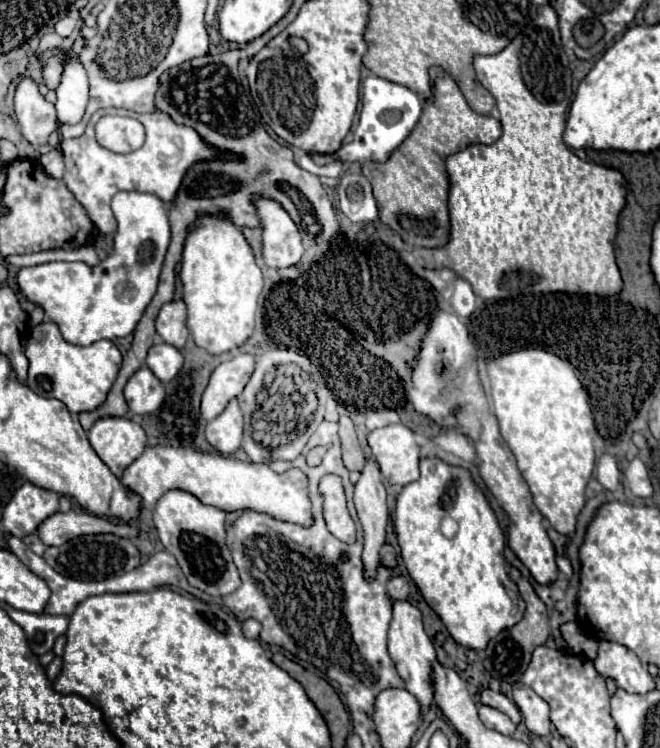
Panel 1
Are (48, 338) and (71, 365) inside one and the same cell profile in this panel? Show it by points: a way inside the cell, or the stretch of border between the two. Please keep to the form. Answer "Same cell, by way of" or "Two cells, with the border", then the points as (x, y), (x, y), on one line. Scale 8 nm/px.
Same cell, by way of (55, 366)

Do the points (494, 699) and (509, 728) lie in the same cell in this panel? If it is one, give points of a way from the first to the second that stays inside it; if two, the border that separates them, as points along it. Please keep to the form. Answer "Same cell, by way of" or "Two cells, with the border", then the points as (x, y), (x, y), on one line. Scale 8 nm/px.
Two cells, with the border (479, 704), (491, 706), (491, 708), (496, 708), (497, 710), (500, 710), (501, 712), (503, 712), (503, 714), (506, 714), (517, 725)

